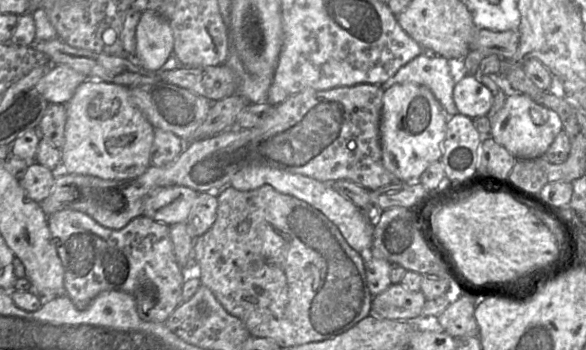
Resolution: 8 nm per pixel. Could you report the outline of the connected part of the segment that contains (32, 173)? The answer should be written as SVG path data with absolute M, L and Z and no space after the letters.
M33 161L19 183L31 200L40 203L49 196L57 172Z

